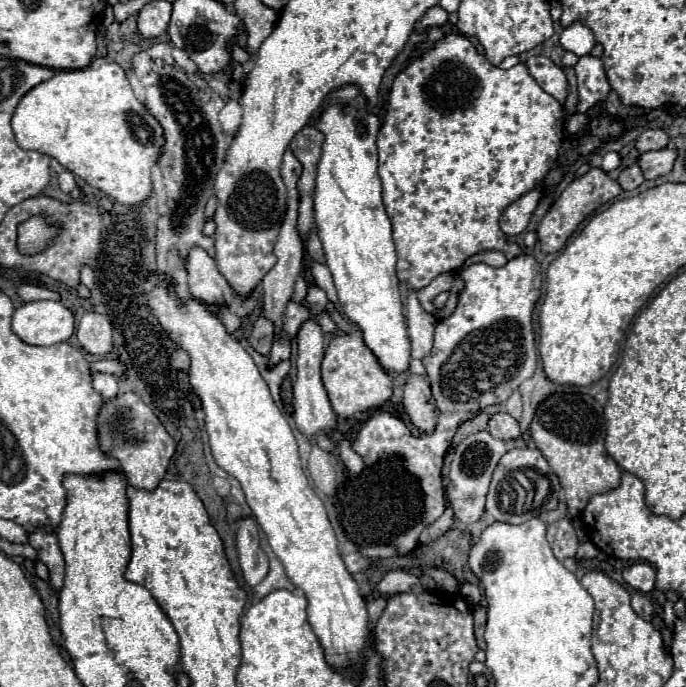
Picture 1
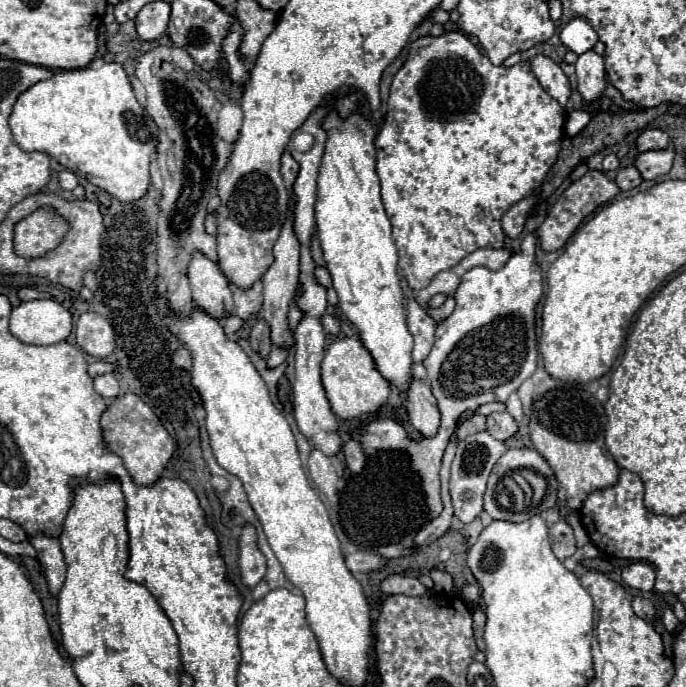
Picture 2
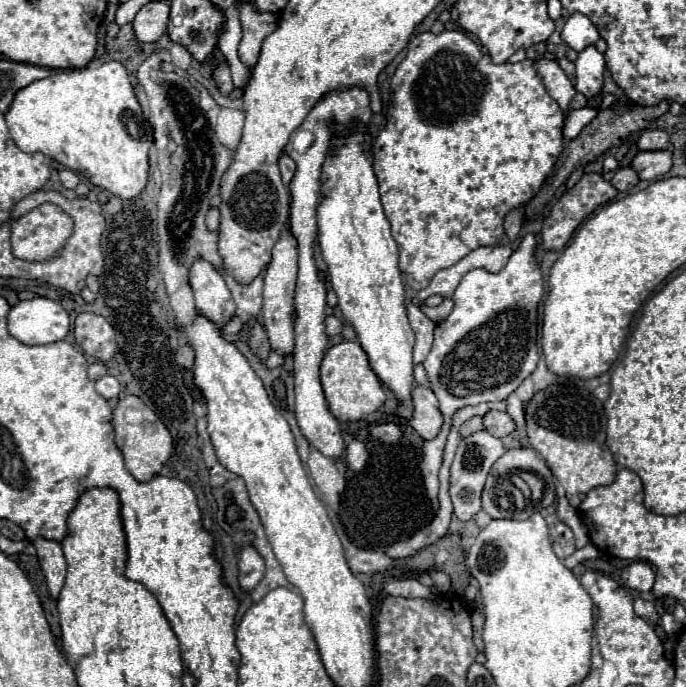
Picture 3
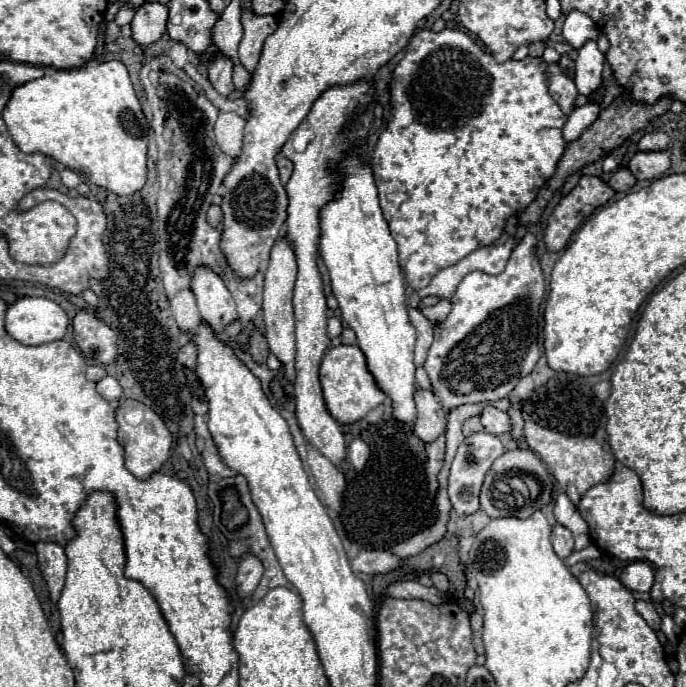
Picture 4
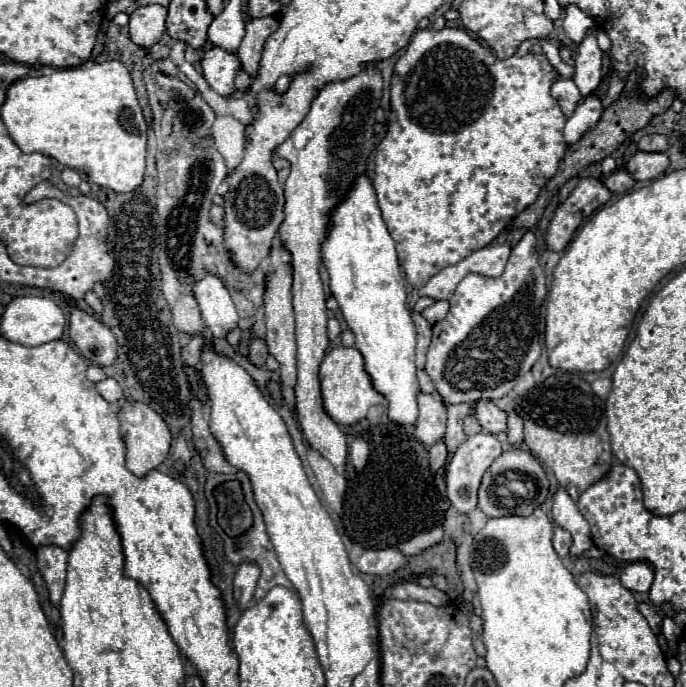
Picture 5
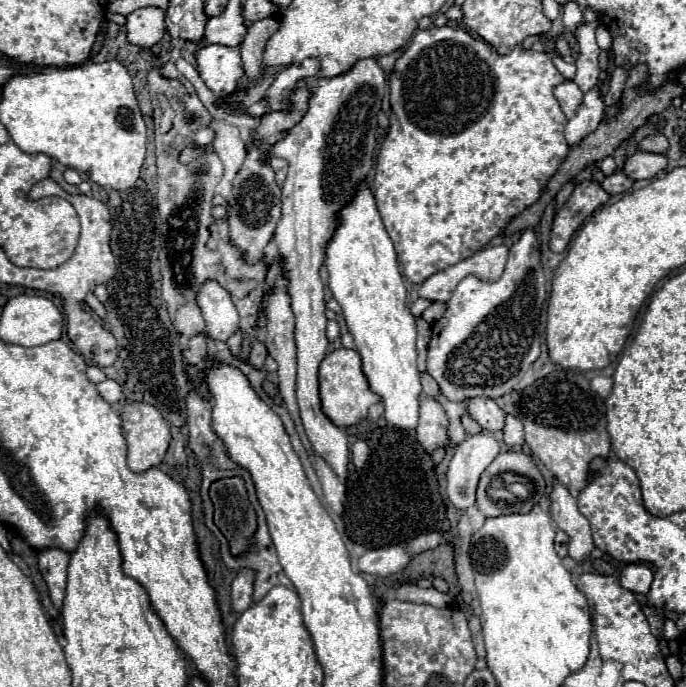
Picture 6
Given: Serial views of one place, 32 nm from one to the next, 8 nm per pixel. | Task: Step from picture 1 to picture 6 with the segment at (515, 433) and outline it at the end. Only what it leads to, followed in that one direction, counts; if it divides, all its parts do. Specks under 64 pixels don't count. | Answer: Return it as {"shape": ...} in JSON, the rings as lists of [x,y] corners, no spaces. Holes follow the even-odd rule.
{"shape":[[[474,398],[468,400],[468,414],[484,428],[490,432],[498,432],[504,430],[504,422],[506,422],[506,414],[498,408],[498,404],[490,398]]]}

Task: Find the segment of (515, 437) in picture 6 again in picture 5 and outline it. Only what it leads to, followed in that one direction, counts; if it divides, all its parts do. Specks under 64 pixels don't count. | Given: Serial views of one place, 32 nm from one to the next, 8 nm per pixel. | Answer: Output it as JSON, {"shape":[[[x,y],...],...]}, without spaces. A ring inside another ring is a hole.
{"shape":[[[516,412],[508,414],[508,440],[512,444],[522,444],[522,418]]]}

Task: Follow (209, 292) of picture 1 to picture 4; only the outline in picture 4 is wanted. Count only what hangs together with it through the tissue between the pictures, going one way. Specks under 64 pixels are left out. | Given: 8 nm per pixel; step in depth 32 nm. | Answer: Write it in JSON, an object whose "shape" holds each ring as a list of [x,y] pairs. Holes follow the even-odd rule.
{"shape":[[[206,264],[196,266],[192,276],[192,292],[196,296],[202,320],[206,320],[218,334],[224,330],[226,324],[238,318],[236,304],[224,280],[210,266]]]}

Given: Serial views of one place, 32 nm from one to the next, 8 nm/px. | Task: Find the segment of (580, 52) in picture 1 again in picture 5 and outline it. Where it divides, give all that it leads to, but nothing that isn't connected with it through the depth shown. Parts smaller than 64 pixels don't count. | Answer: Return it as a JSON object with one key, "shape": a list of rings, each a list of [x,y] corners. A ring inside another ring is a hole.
{"shape":[[[570,6],[566,10],[566,16],[564,16],[564,34],[566,34],[566,38],[574,46],[578,46],[584,40],[584,36],[588,32],[594,32],[594,30],[596,30],[596,24],[594,24],[594,20],[586,12],[582,12],[580,8],[574,8],[574,6]]]}

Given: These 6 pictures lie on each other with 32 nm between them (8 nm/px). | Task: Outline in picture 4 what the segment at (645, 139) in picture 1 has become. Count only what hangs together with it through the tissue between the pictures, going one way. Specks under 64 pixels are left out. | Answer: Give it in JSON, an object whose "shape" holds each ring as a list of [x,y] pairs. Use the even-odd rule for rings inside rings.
{"shape":[[[648,132],[648,134],[644,134],[640,138],[638,148],[642,152],[648,152],[648,150],[668,150],[668,142],[670,142],[670,138],[664,132]]]}

